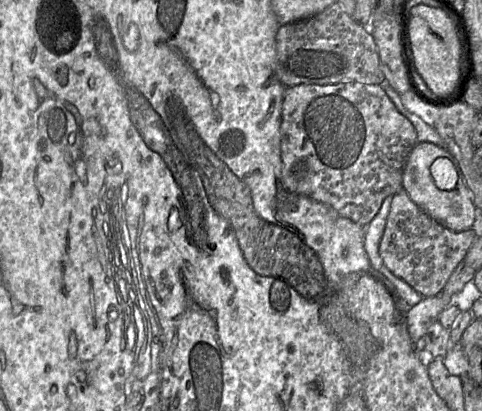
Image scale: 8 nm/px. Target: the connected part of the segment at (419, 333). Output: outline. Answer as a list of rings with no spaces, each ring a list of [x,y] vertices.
[[[447,294],[423,298],[418,304],[408,309],[407,329],[412,348],[419,353],[425,347],[424,336],[432,323],[438,320],[440,313],[453,303],[453,297]]]

